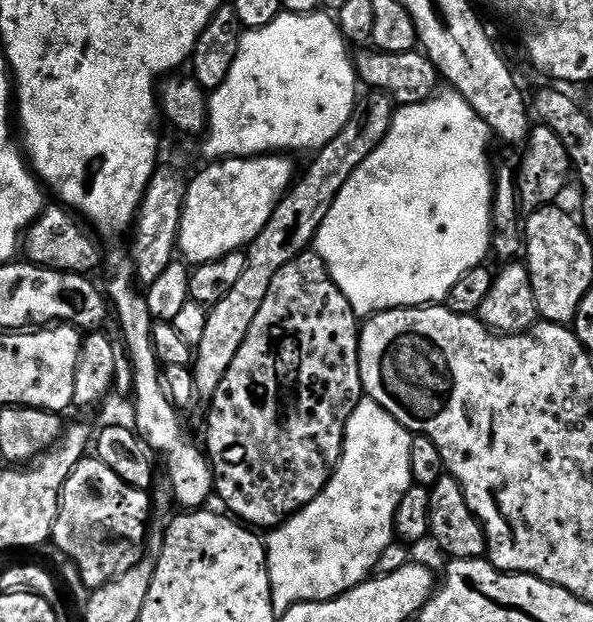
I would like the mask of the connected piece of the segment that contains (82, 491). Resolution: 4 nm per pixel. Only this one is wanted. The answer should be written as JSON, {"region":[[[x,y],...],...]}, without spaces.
{"region":[[[88,455],[76,463],[74,471],[63,488],[63,497],[59,500],[59,514],[51,532],[51,541],[73,564],[79,568],[79,577],[94,591],[105,583],[115,581],[132,569],[143,556],[151,518],[151,497],[146,488],[125,483],[113,467],[109,467],[98,456]]]}

